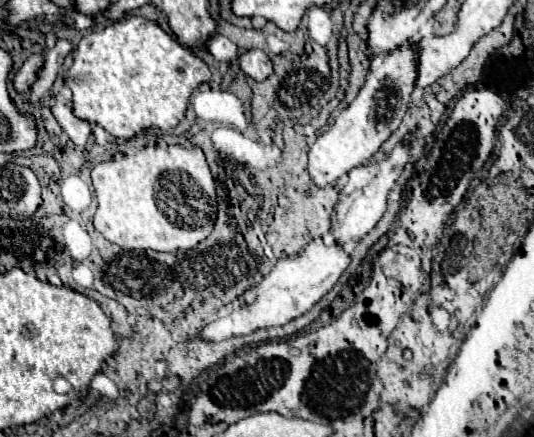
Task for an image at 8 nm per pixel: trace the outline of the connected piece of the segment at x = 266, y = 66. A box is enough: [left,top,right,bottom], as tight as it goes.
[241,48,273,82]

